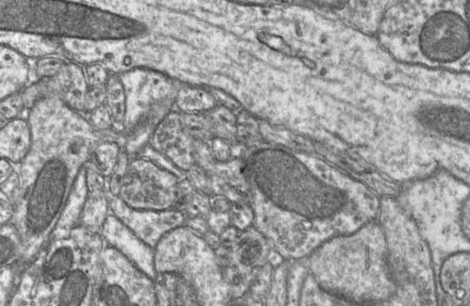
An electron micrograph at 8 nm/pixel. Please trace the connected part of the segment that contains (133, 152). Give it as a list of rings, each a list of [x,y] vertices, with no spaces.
[[[135,68],[118,75],[125,93],[125,115],[118,129],[124,133],[121,148],[124,148],[129,158],[144,158],[153,161],[161,168],[175,175],[179,181],[187,180],[187,171],[178,168],[172,161],[150,144],[150,139],[158,124],[175,109],[175,99],[178,83],[164,74],[151,69]]]

